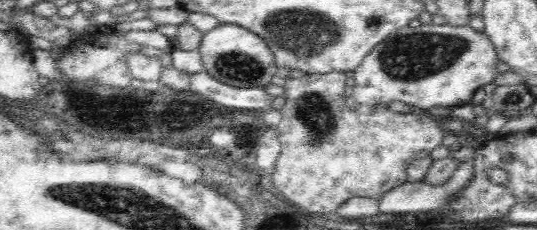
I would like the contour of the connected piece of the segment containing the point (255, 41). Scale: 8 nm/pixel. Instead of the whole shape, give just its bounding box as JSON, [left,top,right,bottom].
[198,24,276,88]

